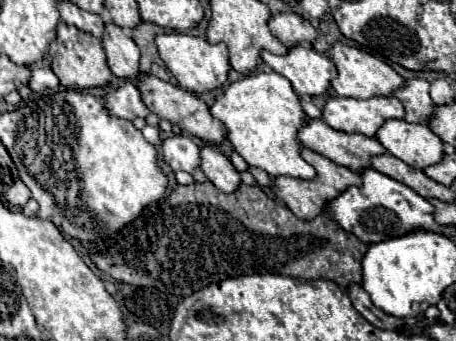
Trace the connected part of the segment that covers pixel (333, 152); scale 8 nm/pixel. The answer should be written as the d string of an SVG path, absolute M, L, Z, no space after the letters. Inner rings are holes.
M307 118L297 136L303 146L319 152L335 164L351 168L353 172L369 168L371 156L385 152L377 138L333 130L319 118Z

